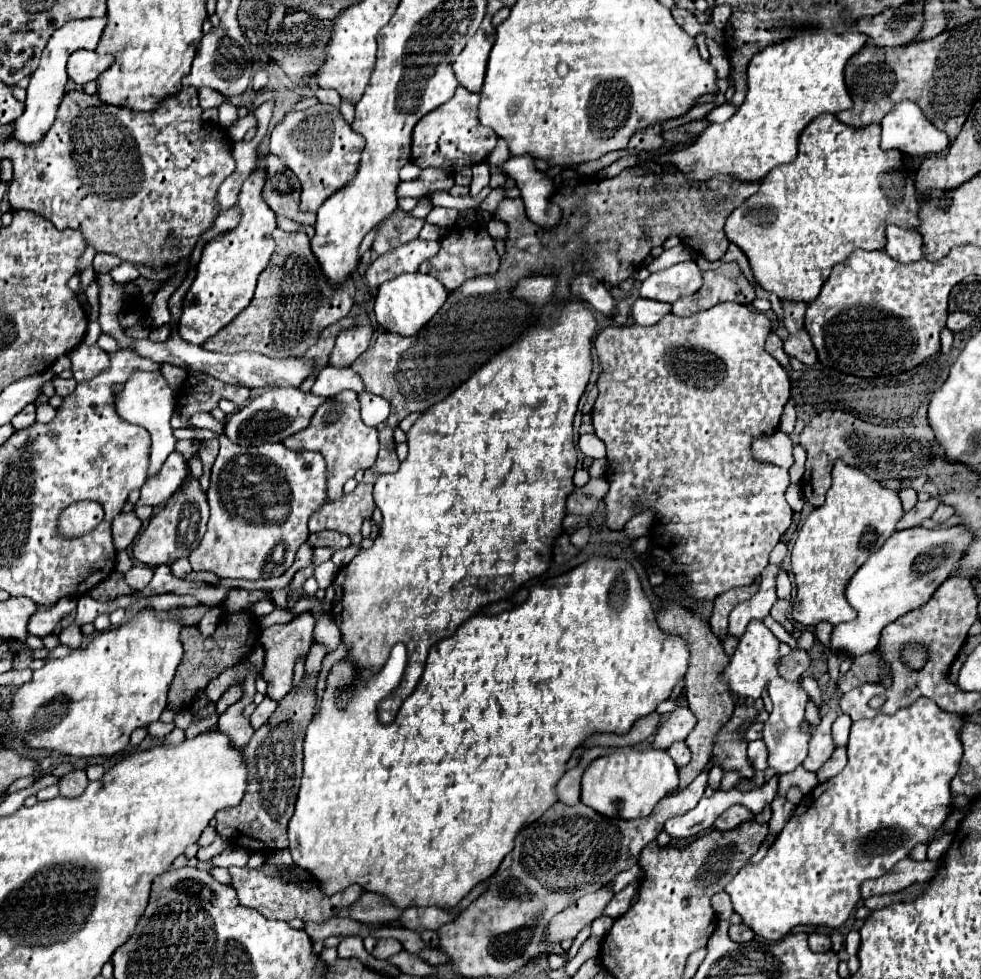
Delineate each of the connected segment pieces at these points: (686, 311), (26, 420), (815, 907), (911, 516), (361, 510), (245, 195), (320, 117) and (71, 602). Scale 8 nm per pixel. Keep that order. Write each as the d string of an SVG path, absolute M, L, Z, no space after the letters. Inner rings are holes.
M735 263L721 265L717 269L709 269L703 273L703 285L697 293L683 297L673 303L673 315L677 317L689 317L697 311L709 309L723 301L735 301L735 303L751 303L755 299L753 287L743 277L739 267Z
M29 403L23 411L19 411L15 417L13 417L13 427L15 429L23 429L23 427L29 427L29 425L33 425L33 421L35 421L35 403Z
M917 701L913 703L911 707L905 707L901 711L897 711L895 715L877 715L873 719L861 719L861 721L855 721L851 725L851 735L849 735L849 745L847 745L847 765L845 769L831 777L829 781L825 783L819 783L811 793L807 793L801 803L795 807L791 819L787 821L787 825L783 827L783 831L777 835L775 843L769 847L767 855L759 861L759 863L747 863L745 867L741 867L741 871L731 879L731 883L725 887L725 891L729 893L731 897L731 903L733 903L733 911L737 915L741 915L743 923L755 931L755 935L761 935L763 939L769 939L769 941L779 941L781 937L785 937L795 925L827 925L827 927L839 927L843 925L853 907L857 905L857 901L861 899L861 893L859 893L859 887L865 879L877 879L881 877L883 873L887 873L897 861L901 861L903 857L909 855L909 851L915 847L915 843L919 841L933 841L937 837L943 835L943 821L947 819L949 815L949 803L951 803L951 779L955 777L957 769L959 769L959 761L961 761L961 755L963 755L963 745L959 741L959 727L961 727L963 719L961 715L951 715L951 713L945 713L941 711L933 701Z
M935 495L935 497L931 497L931 499L927 499L927 501L919 501L911 511L907 511L907 513L899 519L897 529L901 531L901 529L909 529L909 527L919 525L923 519L931 517L931 513L937 509L937 505L939 505L939 503L941 503L941 501L939 501L939 497L937 497L937 495Z
M363 479L351 495L343 495L341 499L319 507L309 519L309 531L317 533L323 529L333 529L345 533L353 545L359 545L363 541L361 523L363 519L371 517L375 509L371 495L373 483L375 479Z
M259 153L253 173L245 179L237 195L235 207L241 211L239 225L211 239L203 249L201 261L197 265L197 277L183 299L183 313L179 319L181 337L185 337L185 341L189 343L203 345L209 337L213 337L217 331L229 325L251 303L257 277L267 267L275 251L275 239L273 239L273 231L277 227L275 213L261 197L267 179L265 165L267 165L267 153Z
M317 103L303 111L285 113L271 131L271 153L277 155L301 183L301 209L317 211L321 203L333 195L345 181L353 179L361 155L363 137L351 129L341 111L329 103Z
M65 597L61 599L59 603L55 603L51 609L45 609L45 611L37 611L31 621L29 621L29 633L35 635L35 637L45 637L49 633L55 631L57 623L69 613L75 609L75 603L77 599L71 599L71 597Z

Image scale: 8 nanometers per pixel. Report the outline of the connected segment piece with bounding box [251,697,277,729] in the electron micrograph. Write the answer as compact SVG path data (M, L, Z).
M265 697L263 703L257 705L257 709L255 709L253 715L251 715L251 725L253 725L253 729L259 729L259 727L271 717L271 713L273 713L275 707L277 707L277 703L271 701L269 697Z

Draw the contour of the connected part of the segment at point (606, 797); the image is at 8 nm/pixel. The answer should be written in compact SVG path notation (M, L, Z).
M655 745L645 747L615 747L611 753L597 757L587 765L581 777L581 803L589 805L597 813L605 817L621 817L621 819L637 819L651 813L653 805L663 799L669 791L677 789L677 765L669 757L665 749L657 749Z

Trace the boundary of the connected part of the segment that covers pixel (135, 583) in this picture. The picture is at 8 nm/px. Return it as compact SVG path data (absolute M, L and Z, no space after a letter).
M135 565L125 573L127 585L135 591L143 591L149 585L151 577L153 577L153 569L149 569L147 565Z

